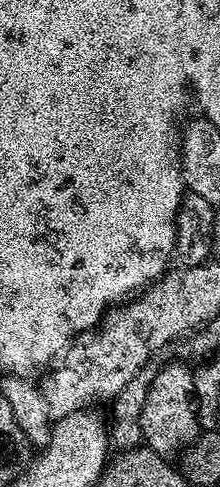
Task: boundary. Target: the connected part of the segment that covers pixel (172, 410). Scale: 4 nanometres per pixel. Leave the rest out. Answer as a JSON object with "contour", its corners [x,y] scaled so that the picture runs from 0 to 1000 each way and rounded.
{"contour":[[[750,747],[709,766],[691,766],[677,784],[677,807],[641,844],[641,899],[691,926],[727,932],[759,928],[818,930],[859,918],[905,895],[905,832],[895,828],[895,795],[877,782],[882,758],[841,747]]]}

